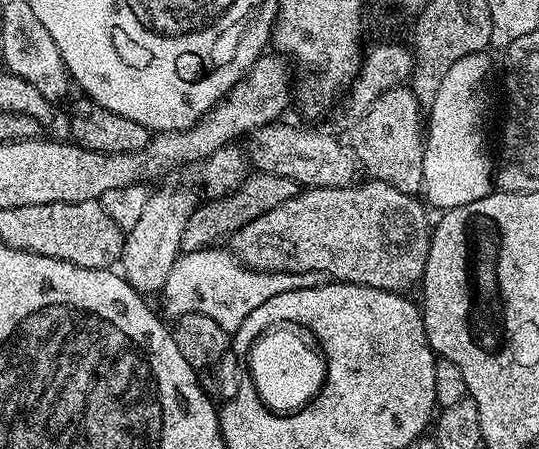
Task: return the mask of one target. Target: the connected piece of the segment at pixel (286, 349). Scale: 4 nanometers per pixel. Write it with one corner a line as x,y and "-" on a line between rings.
280,317
280,321
268,321
244,349
235,349
235,356
254,375
254,387
274,407
294,407
312,395
322,379
322,367
318,353
310,345
310,335
302,335
302,325
294,317

